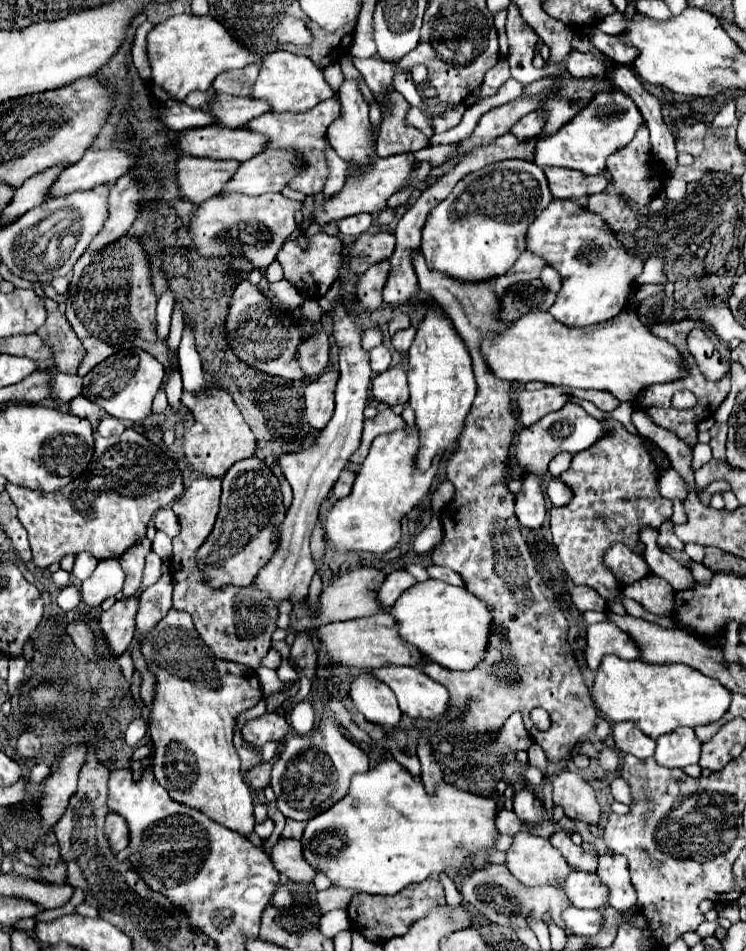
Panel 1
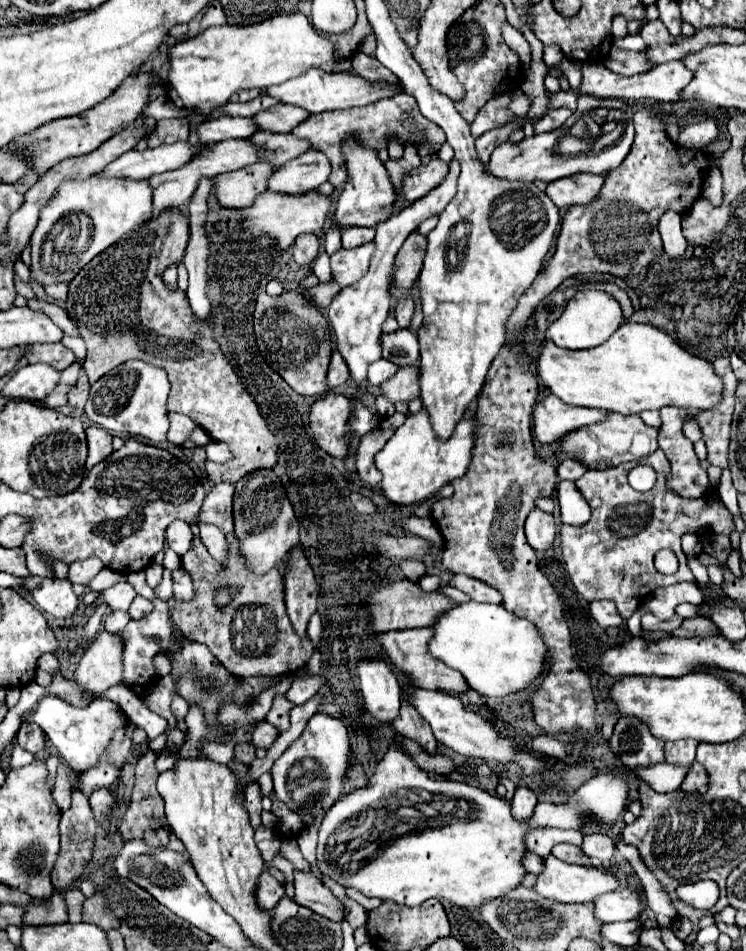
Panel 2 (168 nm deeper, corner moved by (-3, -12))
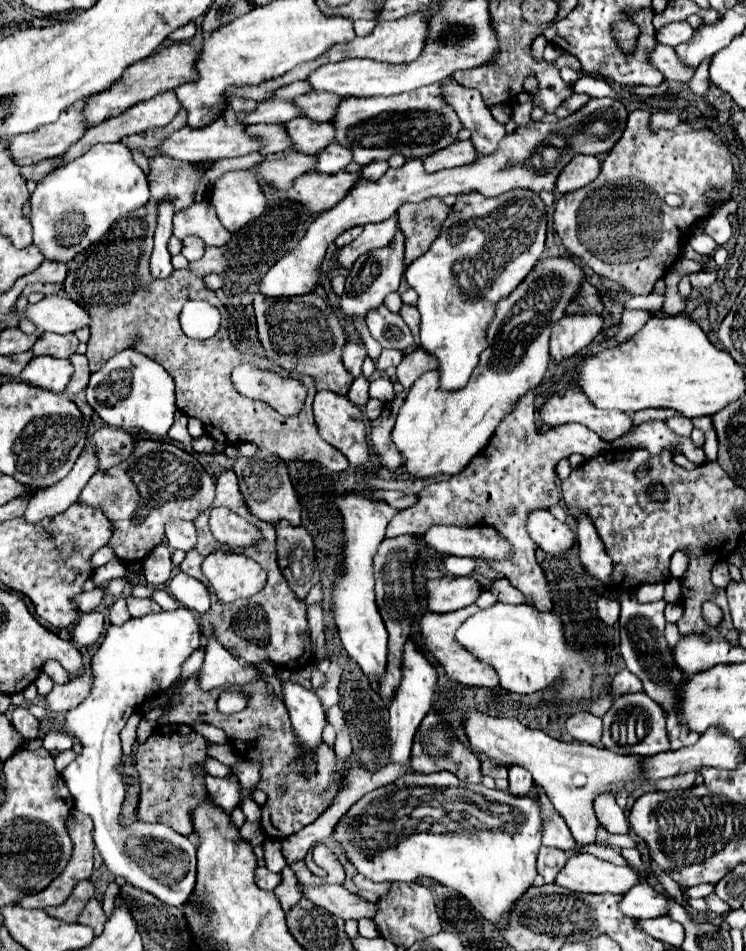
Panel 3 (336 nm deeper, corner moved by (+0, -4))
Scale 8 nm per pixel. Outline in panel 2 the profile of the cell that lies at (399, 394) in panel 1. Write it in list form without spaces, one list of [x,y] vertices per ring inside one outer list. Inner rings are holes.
[[[415,366],[399,368],[395,376],[385,380],[379,388],[381,388],[381,394],[393,404],[411,402],[419,398],[419,372]]]

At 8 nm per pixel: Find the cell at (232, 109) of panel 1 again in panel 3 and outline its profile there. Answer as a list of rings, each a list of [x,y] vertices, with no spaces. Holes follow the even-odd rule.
[[[308,92],[306,96],[298,96],[294,102],[304,110],[304,116],[318,122],[328,122],[332,112],[336,112],[336,104],[340,104],[340,100],[342,96],[332,96],[330,92]]]

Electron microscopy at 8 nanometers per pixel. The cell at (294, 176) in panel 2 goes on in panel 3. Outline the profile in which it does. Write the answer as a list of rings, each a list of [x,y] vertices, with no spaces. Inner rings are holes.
[[[330,144],[318,154],[318,164],[316,172],[326,172],[326,174],[336,174],[340,170],[346,170],[346,166],[352,162],[352,152],[340,144]]]

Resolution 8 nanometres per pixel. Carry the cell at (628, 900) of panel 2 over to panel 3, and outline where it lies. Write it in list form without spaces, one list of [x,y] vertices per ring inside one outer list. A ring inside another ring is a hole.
[[[640,882],[622,896],[620,910],[638,920],[668,916],[668,896],[654,890],[648,882]]]

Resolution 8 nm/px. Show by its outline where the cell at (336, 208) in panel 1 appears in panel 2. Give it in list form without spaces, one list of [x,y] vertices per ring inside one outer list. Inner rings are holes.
[[[433,158],[427,166],[419,166],[409,170],[403,178],[403,190],[397,194],[395,200],[395,212],[401,208],[407,208],[407,204],[413,204],[417,198],[423,198],[431,188],[435,188],[447,174],[449,164],[443,164],[439,158]]]

